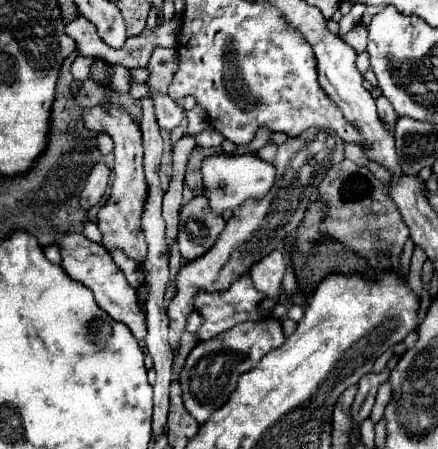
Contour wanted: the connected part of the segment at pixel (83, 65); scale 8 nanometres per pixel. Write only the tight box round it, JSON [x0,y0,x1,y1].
[71,57,93,79]

